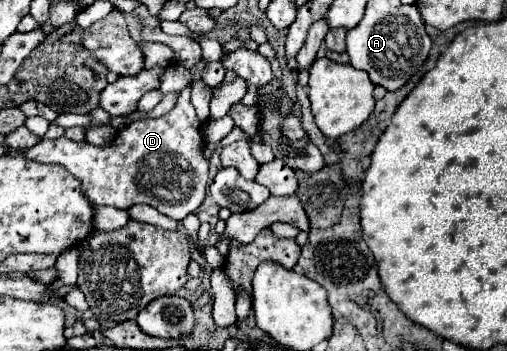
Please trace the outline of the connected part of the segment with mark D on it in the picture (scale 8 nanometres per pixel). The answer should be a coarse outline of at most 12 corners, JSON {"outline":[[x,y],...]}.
{"outline":[[190,102],[112,146],[40,140],[26,158],[66,168],[92,206],[148,204],[178,222],[202,206],[208,162]]}

